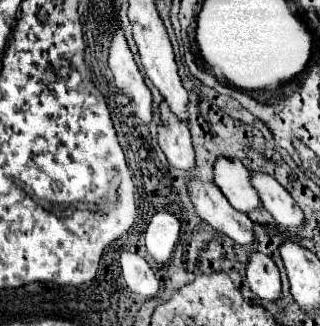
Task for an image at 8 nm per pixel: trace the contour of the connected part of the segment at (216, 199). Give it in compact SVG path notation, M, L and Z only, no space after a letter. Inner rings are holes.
M191 180L189 182L189 196L197 210L197 214L213 226L217 232L229 236L231 240L239 242L241 246L253 246L255 230L249 216L237 212L229 200L221 194L215 184Z

